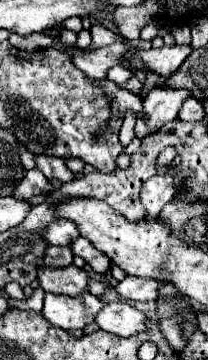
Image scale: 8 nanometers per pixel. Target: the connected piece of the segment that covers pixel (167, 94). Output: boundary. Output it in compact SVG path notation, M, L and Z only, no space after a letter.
M153 88L143 100L143 116L135 122L135 136L145 138L157 132L163 124L175 120L185 98L189 98L189 92L185 90Z

